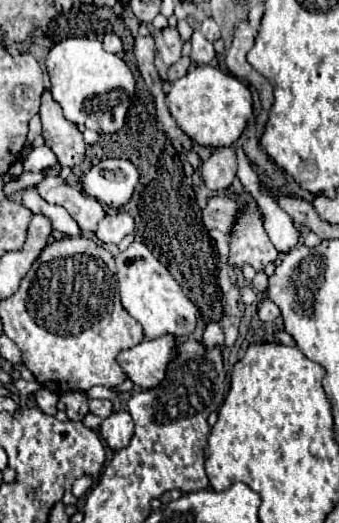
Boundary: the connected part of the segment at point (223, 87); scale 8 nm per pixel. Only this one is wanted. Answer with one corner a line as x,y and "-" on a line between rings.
190,66
186,76
172,82
166,102
176,124
198,144
222,148
232,146
242,130
246,128
248,118
252,116
252,94
250,88
234,78
232,74
222,72
214,66

